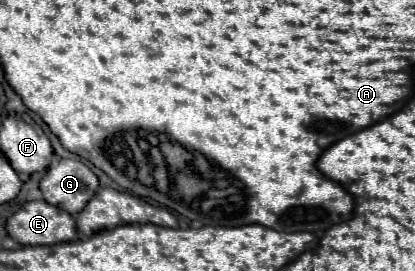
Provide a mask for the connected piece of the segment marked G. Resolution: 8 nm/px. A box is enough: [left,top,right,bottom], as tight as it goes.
[40,160,98,216]

